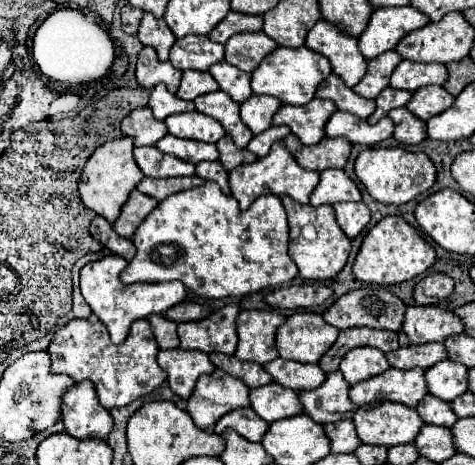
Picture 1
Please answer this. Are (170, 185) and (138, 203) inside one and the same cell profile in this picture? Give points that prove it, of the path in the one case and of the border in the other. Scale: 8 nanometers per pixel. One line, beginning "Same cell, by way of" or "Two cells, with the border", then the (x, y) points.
Two cells, with the border (136, 189), (139, 190), (139, 192), (142, 192), (143, 194), (147, 194), (147, 196), (152, 196), (153, 198), (156, 198), (159, 202)

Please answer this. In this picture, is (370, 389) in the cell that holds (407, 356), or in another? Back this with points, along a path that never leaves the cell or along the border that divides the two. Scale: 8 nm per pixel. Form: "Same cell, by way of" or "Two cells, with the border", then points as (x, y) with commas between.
Two cells, with the border (390, 367), (398, 368), (401, 370), (410, 370), (419, 367), (425, 371)

